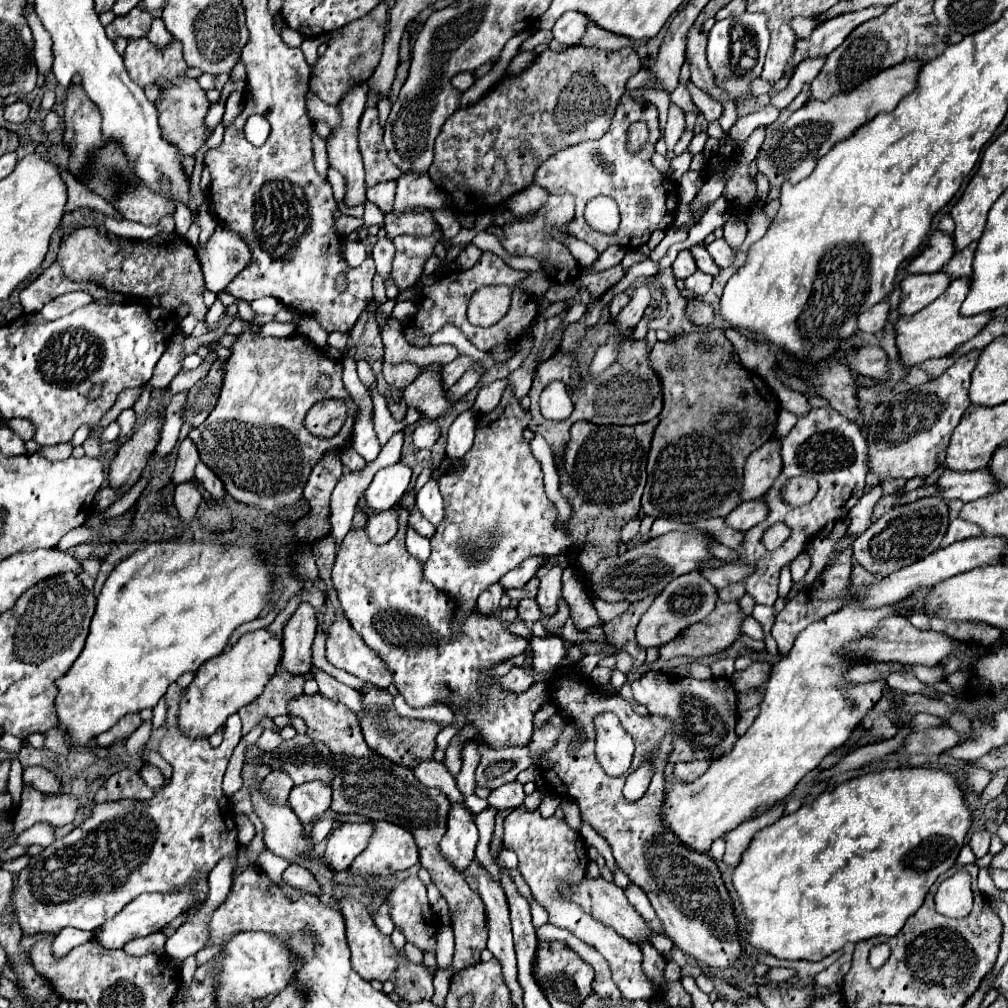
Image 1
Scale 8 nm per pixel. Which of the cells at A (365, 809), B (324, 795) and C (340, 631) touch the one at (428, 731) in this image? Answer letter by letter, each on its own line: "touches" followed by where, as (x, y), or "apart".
A: touches (378, 751)
B: apart
C: touches (376, 685)

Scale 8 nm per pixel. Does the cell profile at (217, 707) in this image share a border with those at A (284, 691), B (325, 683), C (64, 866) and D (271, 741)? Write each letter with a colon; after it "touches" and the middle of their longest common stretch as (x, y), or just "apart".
A: touches (262, 691)
B: apart
C: touches (178, 723)
D: apart

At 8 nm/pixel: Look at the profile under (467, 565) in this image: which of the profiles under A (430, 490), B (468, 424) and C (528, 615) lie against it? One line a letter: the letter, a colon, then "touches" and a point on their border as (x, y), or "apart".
A: touches (444, 507)
B: touches (474, 438)
C: apart

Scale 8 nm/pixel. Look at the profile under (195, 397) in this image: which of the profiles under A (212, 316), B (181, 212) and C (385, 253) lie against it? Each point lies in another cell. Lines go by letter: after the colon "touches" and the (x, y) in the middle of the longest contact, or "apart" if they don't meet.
A: apart
B: apart
C: apart

